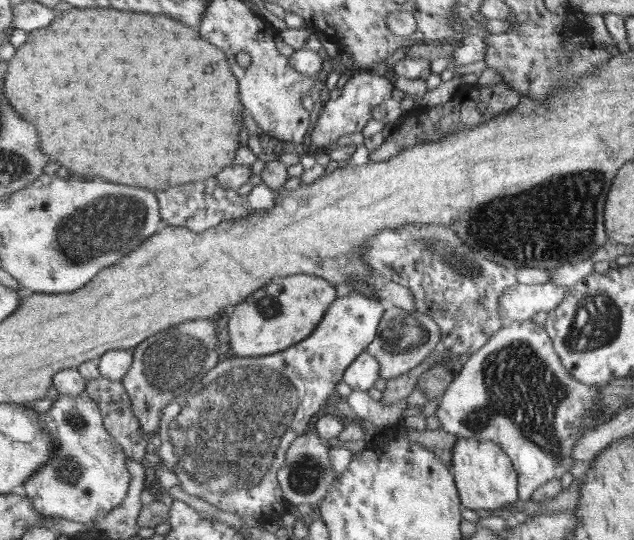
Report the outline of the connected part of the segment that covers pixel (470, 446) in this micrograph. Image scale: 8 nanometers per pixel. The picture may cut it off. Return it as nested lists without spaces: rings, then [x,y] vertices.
[[[460,438],[453,448],[451,471],[462,504],[473,510],[499,510],[519,501],[518,473],[509,454],[499,442]]]

